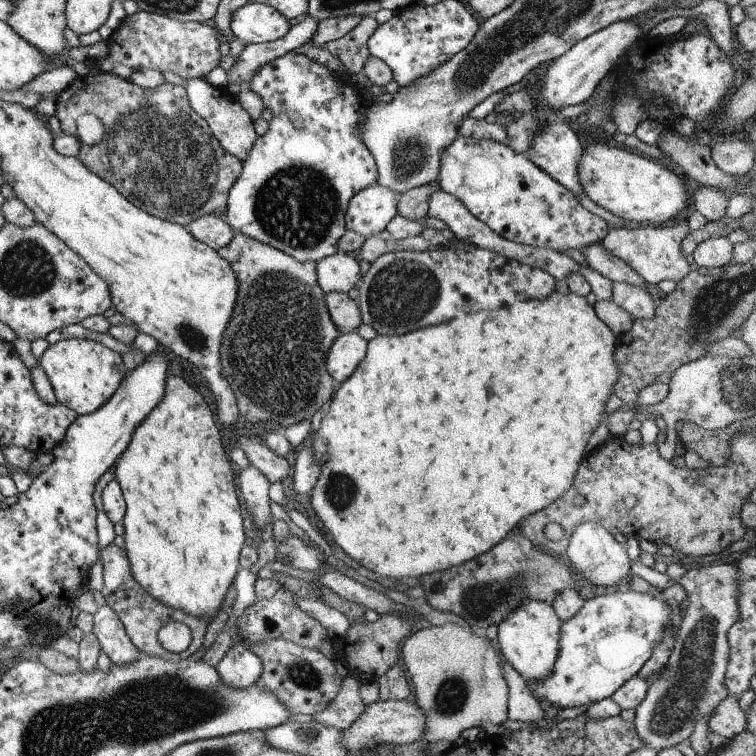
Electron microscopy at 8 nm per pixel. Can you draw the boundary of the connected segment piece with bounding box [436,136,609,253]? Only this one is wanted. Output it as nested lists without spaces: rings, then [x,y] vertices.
[[[463,138],[455,140],[441,152],[439,170],[436,176],[439,189],[455,196],[477,220],[486,224],[501,238],[537,248],[559,250],[579,250],[589,244],[602,242],[608,231],[607,223],[599,216],[587,212],[575,195],[565,190],[551,176],[539,170],[535,164],[527,160],[525,154],[513,152],[505,143],[489,139]]]

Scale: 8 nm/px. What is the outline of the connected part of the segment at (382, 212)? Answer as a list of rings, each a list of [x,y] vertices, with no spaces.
[[[379,184],[367,185],[367,188],[356,192],[347,204],[345,210],[344,225],[346,231],[355,232],[359,236],[372,237],[374,234],[386,229],[387,223],[397,214],[397,195],[389,188]]]

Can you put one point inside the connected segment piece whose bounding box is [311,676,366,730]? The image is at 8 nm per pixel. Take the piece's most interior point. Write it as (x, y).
(345, 708)

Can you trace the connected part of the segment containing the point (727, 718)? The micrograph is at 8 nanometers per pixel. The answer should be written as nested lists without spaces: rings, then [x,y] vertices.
[[[727,695],[708,717],[708,732],[725,738],[733,738],[745,729],[745,713],[739,709],[739,696]]]

